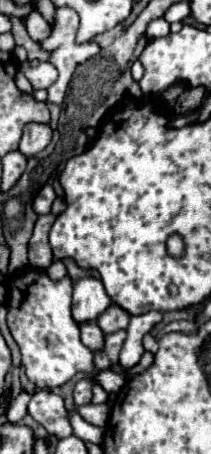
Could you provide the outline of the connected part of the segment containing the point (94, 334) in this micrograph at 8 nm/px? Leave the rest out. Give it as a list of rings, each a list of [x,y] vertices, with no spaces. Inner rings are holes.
[[[86,322],[80,326],[80,334],[82,334],[82,342],[84,346],[88,346],[90,350],[104,350],[104,334],[98,328],[96,322]]]

